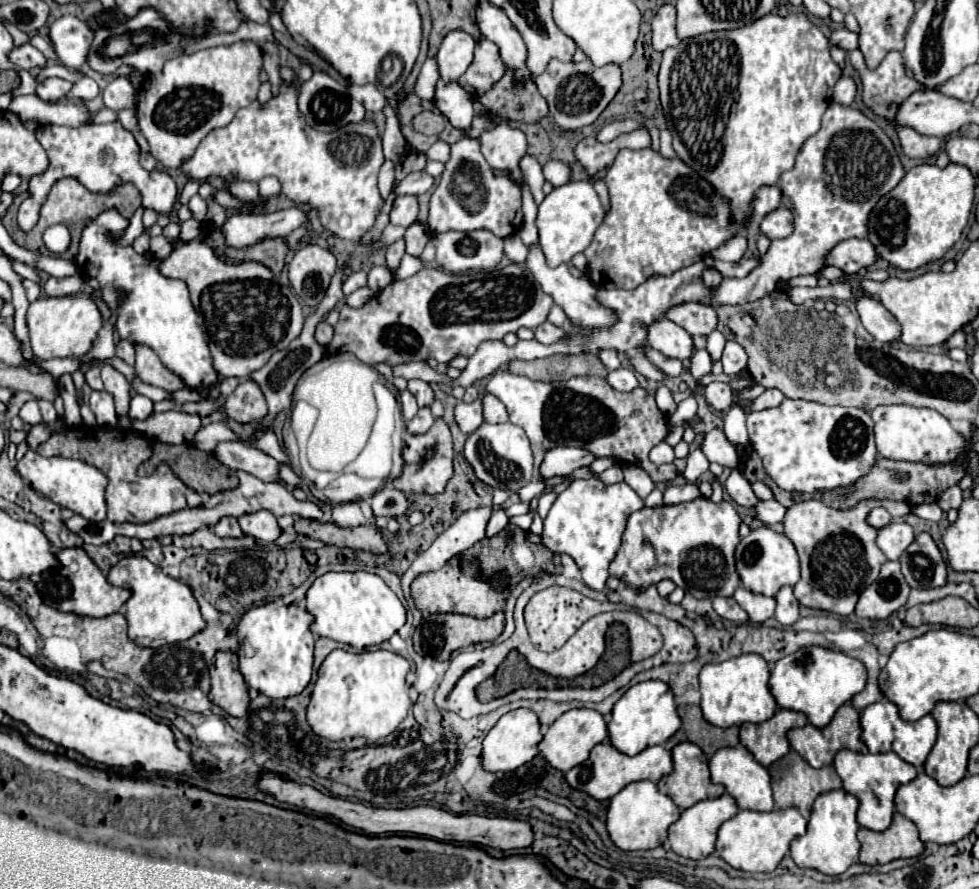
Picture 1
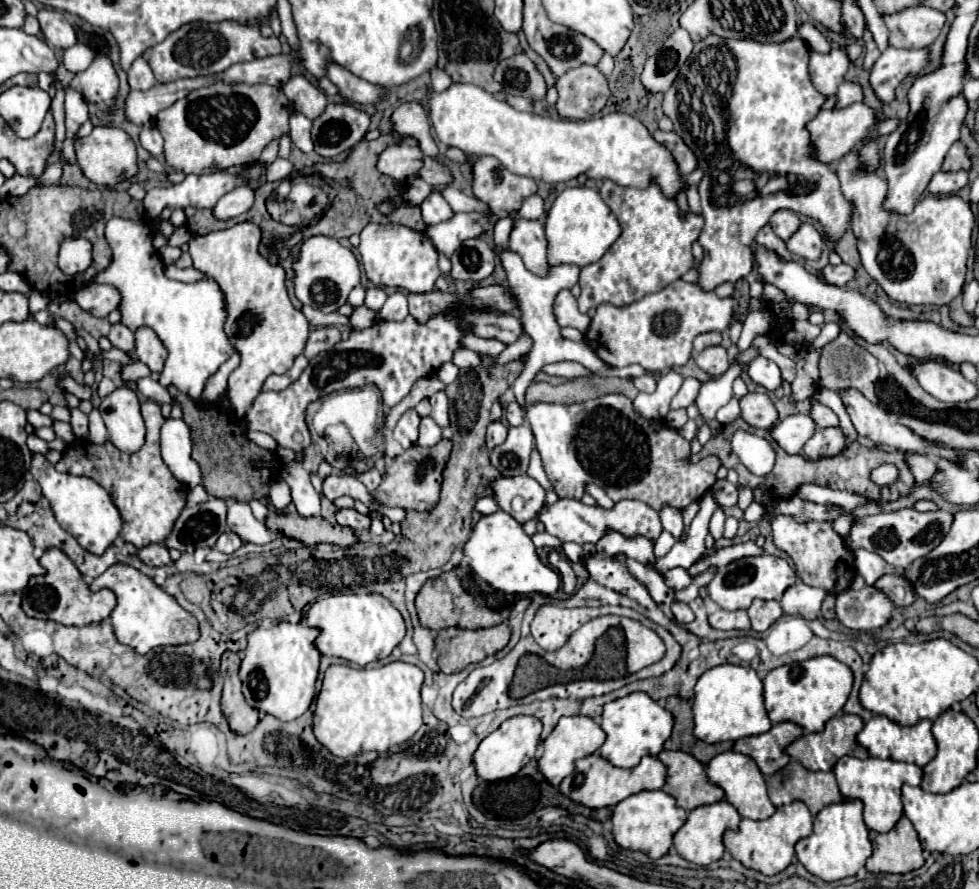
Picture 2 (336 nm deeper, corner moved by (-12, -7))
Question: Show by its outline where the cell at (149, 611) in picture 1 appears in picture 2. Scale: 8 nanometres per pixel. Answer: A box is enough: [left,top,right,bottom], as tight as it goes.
[90,565,200,655]

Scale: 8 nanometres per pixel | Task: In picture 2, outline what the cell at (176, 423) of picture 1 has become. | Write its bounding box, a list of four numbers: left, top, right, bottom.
[190,221,310,419]

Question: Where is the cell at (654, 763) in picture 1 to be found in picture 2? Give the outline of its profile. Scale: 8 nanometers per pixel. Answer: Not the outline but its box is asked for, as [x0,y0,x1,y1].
[560,751,666,809]

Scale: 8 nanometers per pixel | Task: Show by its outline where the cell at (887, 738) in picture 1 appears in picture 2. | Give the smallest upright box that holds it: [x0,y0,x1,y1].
[858,715,938,767]

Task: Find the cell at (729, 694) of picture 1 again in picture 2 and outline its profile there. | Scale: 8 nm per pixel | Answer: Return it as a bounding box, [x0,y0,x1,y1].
[694,665,772,743]

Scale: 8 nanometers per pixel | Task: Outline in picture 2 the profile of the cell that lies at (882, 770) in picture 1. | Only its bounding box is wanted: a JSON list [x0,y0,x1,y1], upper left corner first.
[834,757,922,833]

